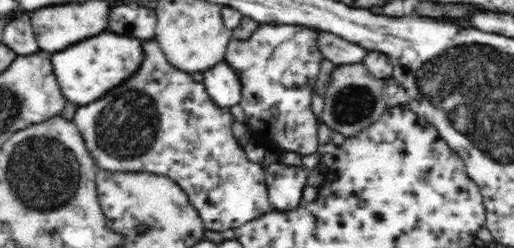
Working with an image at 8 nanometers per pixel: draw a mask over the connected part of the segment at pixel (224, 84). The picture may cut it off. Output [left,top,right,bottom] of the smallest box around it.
[203,60,240,108]

